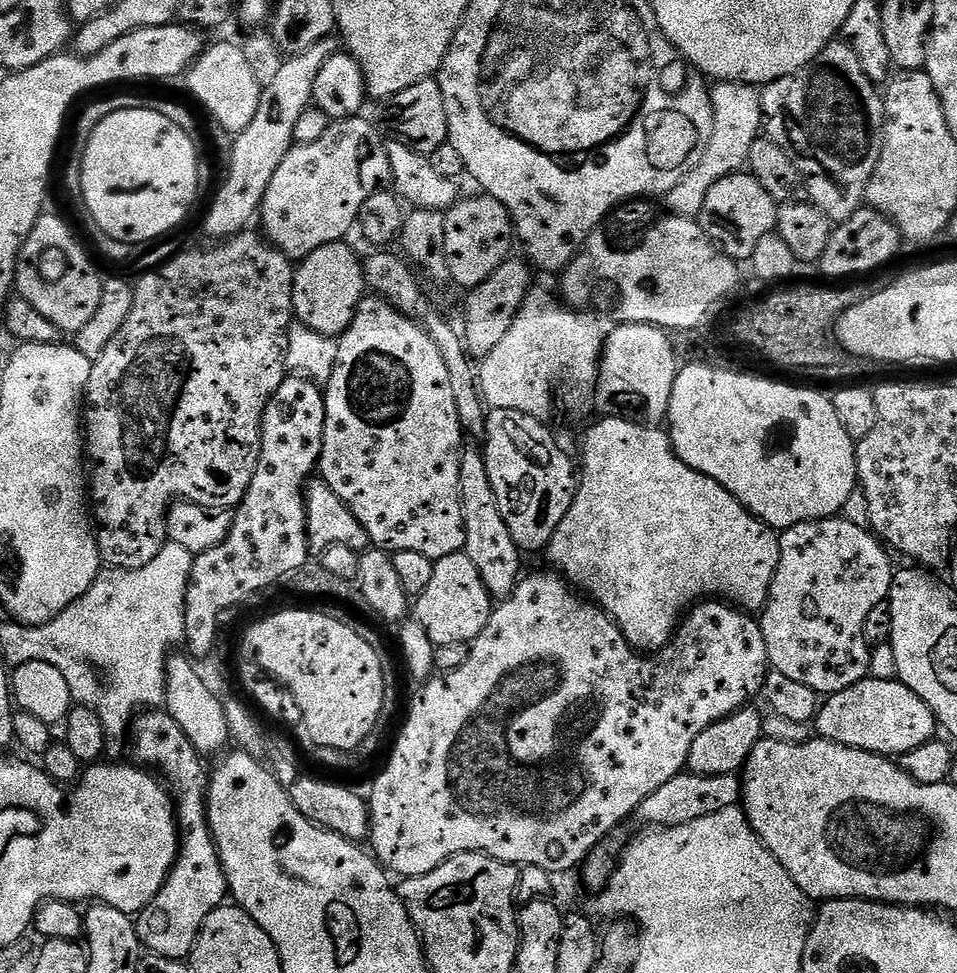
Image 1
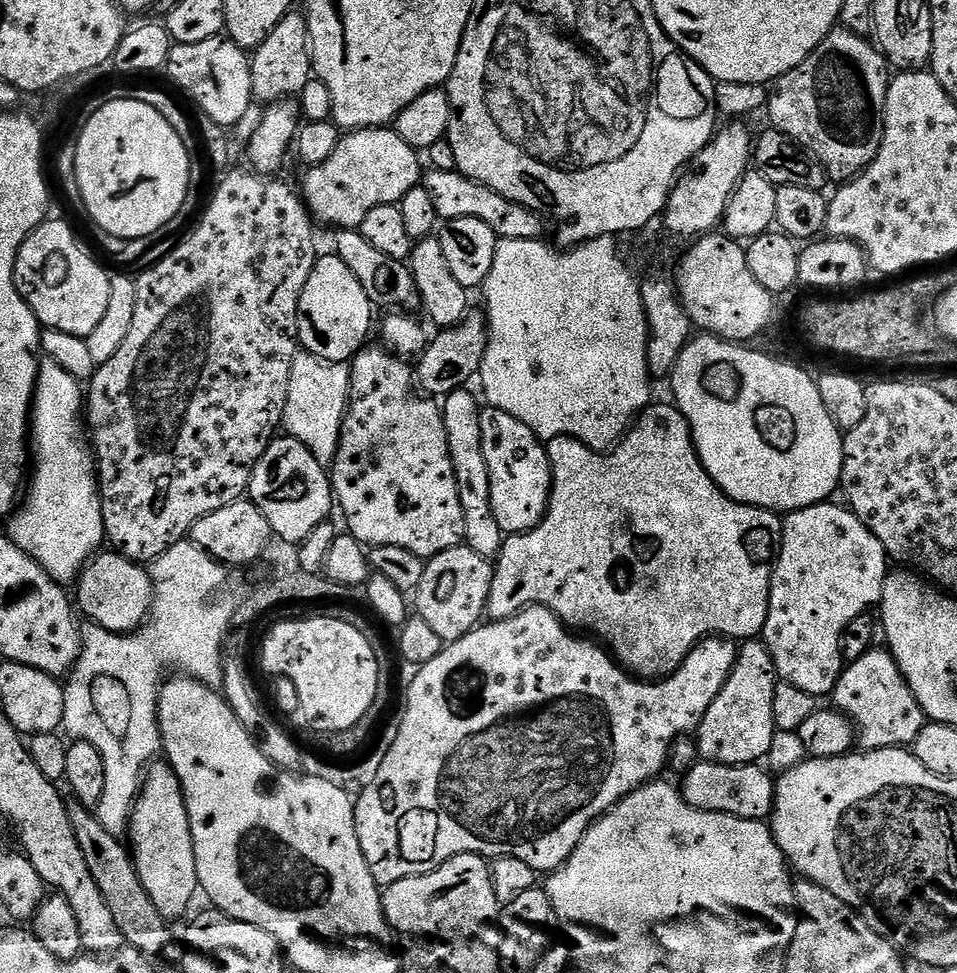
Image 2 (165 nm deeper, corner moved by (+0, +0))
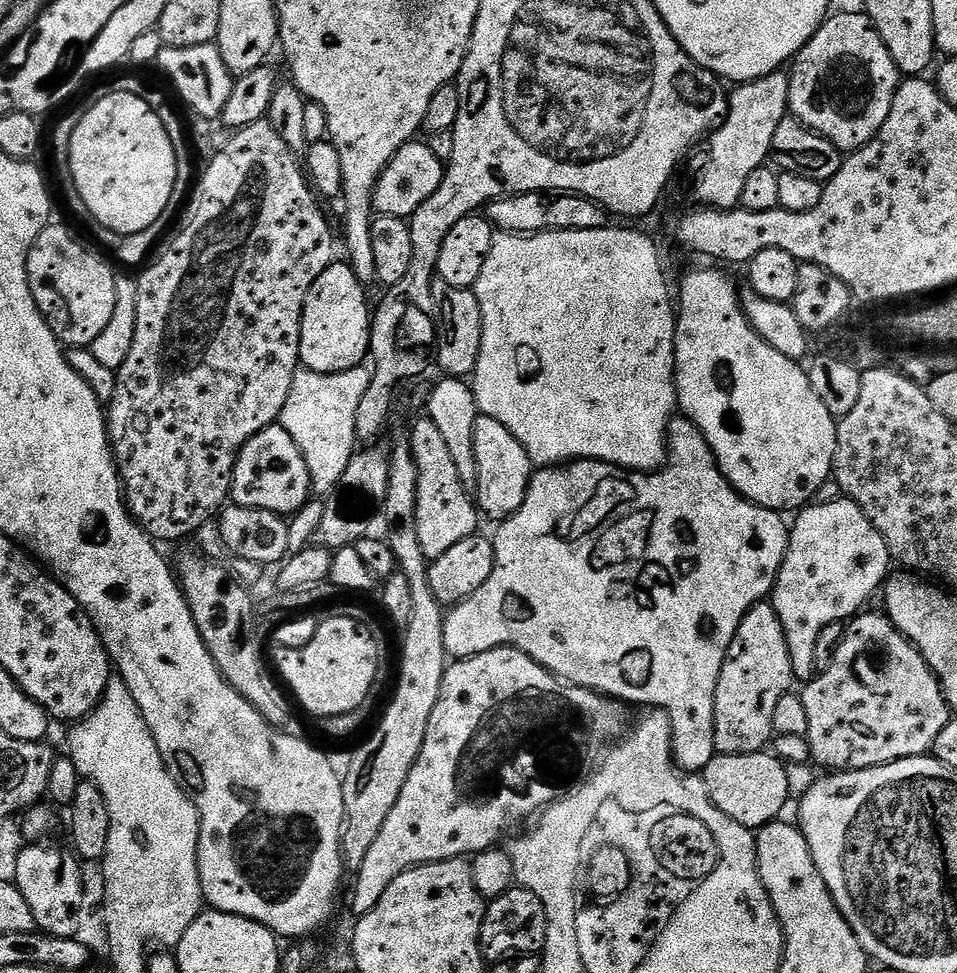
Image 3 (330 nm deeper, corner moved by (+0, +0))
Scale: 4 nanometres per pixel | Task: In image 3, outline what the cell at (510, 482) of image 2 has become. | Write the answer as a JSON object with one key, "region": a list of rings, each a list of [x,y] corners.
{"region":[[[477,415],[474,422],[474,450],[478,462],[478,482],[474,489],[478,508],[492,520],[503,522],[511,520],[512,516],[522,506],[526,498],[528,483],[532,481],[534,465],[526,454],[522,442],[502,426],[502,422],[494,422],[494,418]]]}

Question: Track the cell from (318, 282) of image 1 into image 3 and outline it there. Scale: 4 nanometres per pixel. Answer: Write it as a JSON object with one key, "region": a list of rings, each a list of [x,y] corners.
{"region":[[[333,262],[310,286],[300,327],[300,363],[315,372],[345,372],[369,359],[372,342],[370,304],[365,285],[347,262]]]}

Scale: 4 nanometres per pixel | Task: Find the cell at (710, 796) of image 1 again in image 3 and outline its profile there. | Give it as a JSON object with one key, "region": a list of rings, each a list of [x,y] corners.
{"region":[[[768,750],[729,756],[717,754],[704,767],[702,775],[706,794],[710,794],[710,802],[714,802],[722,814],[734,818],[734,822],[753,830],[781,819],[783,812],[780,811],[790,803],[786,765],[780,757]]]}

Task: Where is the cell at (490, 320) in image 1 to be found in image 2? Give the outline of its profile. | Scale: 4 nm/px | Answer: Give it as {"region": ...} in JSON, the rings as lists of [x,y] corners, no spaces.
{"region":[[[469,311],[461,324],[437,331],[428,341],[427,348],[420,353],[414,368],[414,380],[421,393],[432,398],[443,398],[452,392],[461,391],[477,379],[482,358],[488,345],[488,318],[483,311]]]}

